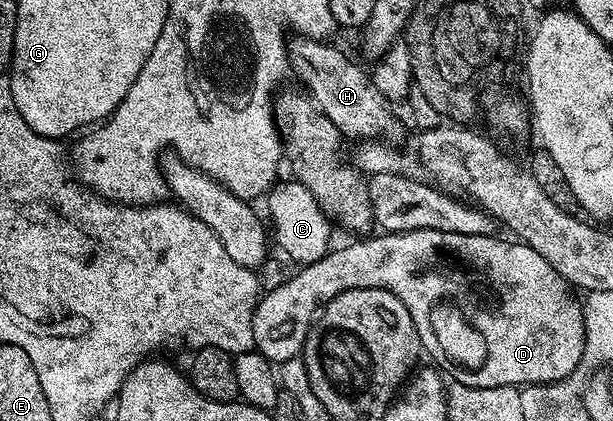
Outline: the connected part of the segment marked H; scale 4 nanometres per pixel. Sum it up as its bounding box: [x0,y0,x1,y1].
[287,36,395,141]

